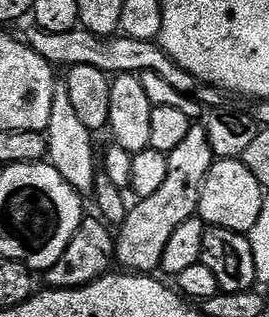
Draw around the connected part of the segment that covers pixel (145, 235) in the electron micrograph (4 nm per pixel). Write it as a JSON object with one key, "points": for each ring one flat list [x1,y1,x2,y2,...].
{"points":[[194,125,187,137,183,137,181,144,175,145,175,149,168,152,168,157,167,177,163,186,156,193,151,193,151,197,137,199,128,208,126,219,116,232,116,262,122,263,126,272,156,272,163,261,163,248,166,247,167,240,175,233,175,229,179,229,179,225,183,225,183,221,197,215,203,181,215,162,204,126]]}

